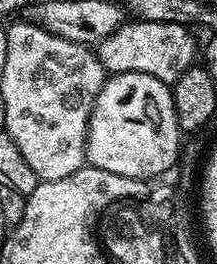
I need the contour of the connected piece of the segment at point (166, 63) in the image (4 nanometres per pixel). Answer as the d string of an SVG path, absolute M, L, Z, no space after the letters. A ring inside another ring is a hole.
M138 18L123 25L113 35L100 40L97 45L99 60L108 73L144 72L153 74L168 86L175 84L185 70L196 63L195 40L191 37L192 29L177 22L149 22ZM132 22L132 24L131 24Z

